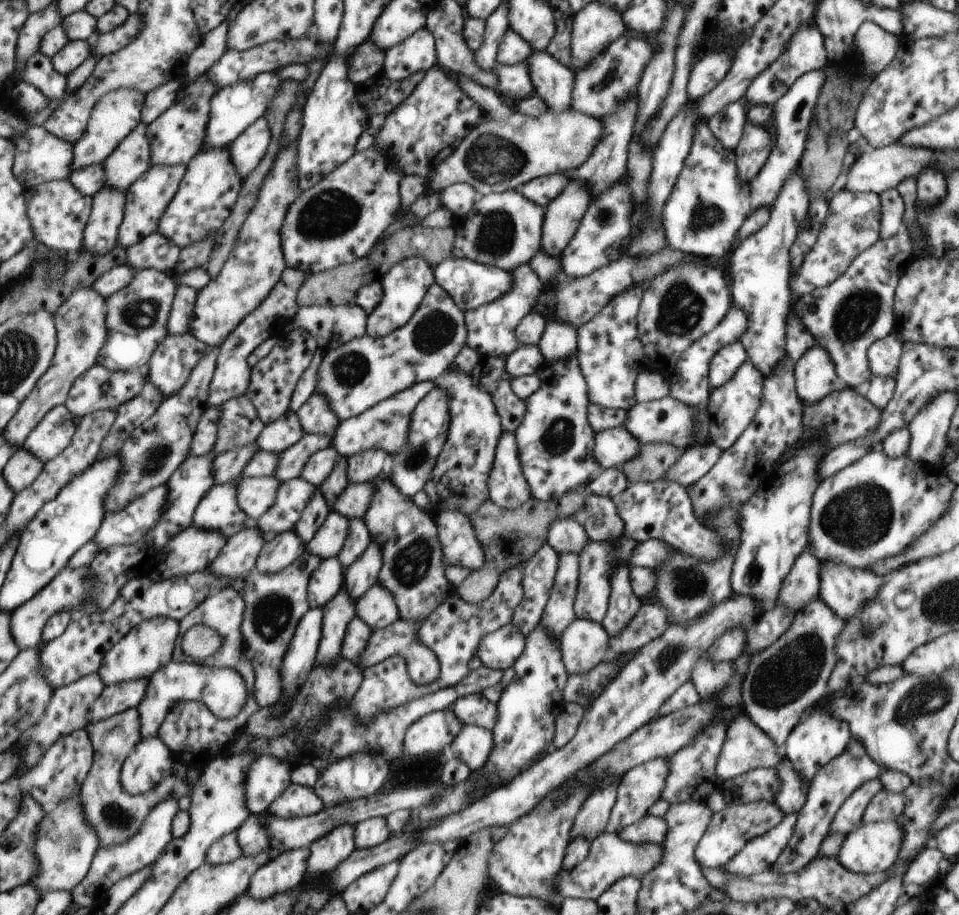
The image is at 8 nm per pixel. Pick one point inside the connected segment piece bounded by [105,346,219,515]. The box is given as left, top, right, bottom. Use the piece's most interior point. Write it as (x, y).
(154, 452)

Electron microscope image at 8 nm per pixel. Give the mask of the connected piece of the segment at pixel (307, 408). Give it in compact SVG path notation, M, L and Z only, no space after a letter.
M318 391L312 393L299 408L297 415L305 434L334 436L340 422L328 399Z

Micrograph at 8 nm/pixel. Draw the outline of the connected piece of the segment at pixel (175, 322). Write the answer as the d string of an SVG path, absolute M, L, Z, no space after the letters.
M180 285L178 294L171 304L171 316L167 322L167 328L172 335L183 335L189 332L189 324L193 318L197 293L193 288Z

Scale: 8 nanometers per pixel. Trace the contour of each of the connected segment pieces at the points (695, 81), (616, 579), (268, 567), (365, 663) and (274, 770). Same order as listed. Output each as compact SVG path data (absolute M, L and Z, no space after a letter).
M726 52L711 53L693 65L687 82L687 94L690 100L696 100L708 94L720 84L731 69L733 58Z
M617 561L611 574L609 605L600 623L610 637L618 636L637 615L643 605L632 590L629 579L630 564Z
M294 530L278 533L273 541L264 543L255 570L266 574L279 573L300 558L305 550L305 544Z
M400 618L383 629L373 631L365 651L360 655L361 662L358 664L360 669L375 665L390 657L400 657L407 664L407 671L412 682L417 685L433 683L440 676L440 663L436 653L417 639L421 624L420 621L409 621Z
M271 756L258 757L247 774L247 807L251 814L266 813L291 783L293 766Z

